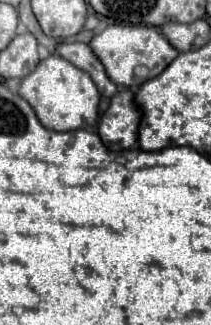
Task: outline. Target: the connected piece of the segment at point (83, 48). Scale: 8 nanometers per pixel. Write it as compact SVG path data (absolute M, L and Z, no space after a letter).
M61 43L61 45L57 45L57 53L63 59L71 61L75 67L87 71L91 75L91 79L95 81L101 95L113 97L117 93L117 85L107 77L103 63L99 63L99 59L95 59L95 53L91 51L91 47L87 43Z

